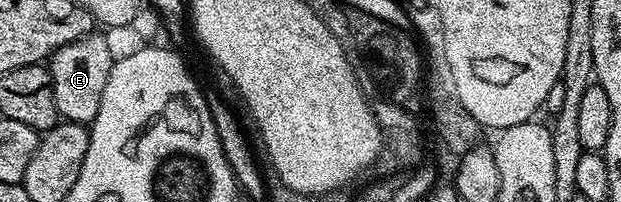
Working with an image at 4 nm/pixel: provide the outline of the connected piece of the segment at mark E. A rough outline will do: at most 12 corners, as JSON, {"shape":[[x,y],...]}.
{"shape":[[90,33],[47,60],[62,120],[99,113],[115,55]]}

